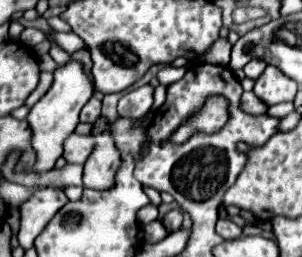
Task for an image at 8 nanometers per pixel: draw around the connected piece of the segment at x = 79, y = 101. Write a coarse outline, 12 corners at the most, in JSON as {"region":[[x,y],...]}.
{"region":[[78,61],[54,71],[26,121],[36,163],[46,173],[76,129],[92,83]]}

